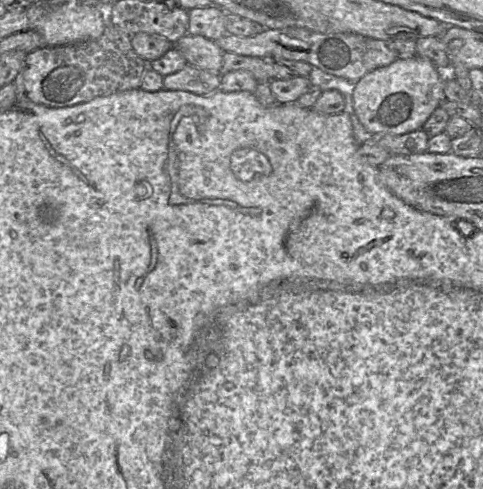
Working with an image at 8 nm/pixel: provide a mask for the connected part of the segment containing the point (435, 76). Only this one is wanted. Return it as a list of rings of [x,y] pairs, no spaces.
[[[399,57],[388,66],[368,72],[355,83],[354,113],[372,136],[402,135],[419,130],[444,100],[446,75],[447,72],[437,69],[427,58]]]

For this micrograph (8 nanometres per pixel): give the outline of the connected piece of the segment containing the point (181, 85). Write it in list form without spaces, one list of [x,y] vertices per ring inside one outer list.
[[[187,64],[181,70],[163,77],[163,89],[210,94],[220,85],[221,73],[214,73]]]

